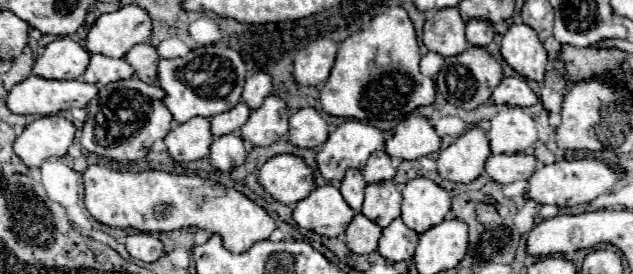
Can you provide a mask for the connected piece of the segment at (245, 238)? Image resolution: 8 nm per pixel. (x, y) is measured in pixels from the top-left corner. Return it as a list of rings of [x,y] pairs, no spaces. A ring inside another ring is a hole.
[[[92,165],[84,171],[84,205],[98,223],[108,227],[132,227],[142,233],[186,227],[206,229],[220,235],[222,245],[232,253],[248,251],[254,243],[268,239],[276,229],[274,219],[236,189],[204,181],[196,175],[174,175],[166,171],[132,173]]]

